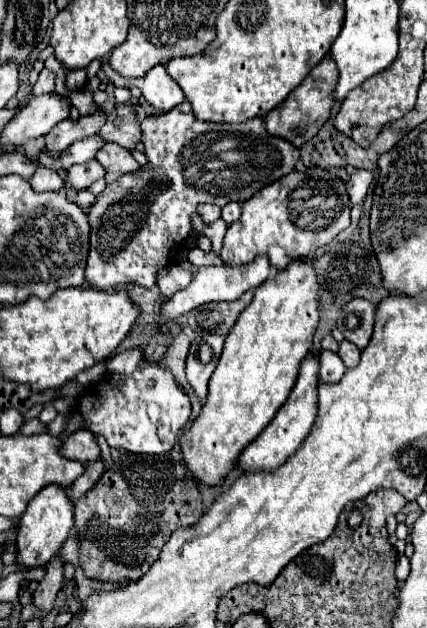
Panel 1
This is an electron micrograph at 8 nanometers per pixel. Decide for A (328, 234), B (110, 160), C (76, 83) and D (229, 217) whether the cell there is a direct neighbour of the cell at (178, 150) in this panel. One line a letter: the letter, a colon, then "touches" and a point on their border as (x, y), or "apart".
A: touches (266, 186)
B: touches (123, 173)
C: apart
D: touches (231, 202)

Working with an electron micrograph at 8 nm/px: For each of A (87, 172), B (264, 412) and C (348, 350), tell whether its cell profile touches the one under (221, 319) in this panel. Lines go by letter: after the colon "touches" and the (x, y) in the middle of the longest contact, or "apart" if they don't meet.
A: apart
B: touches (239, 314)
C: apart

